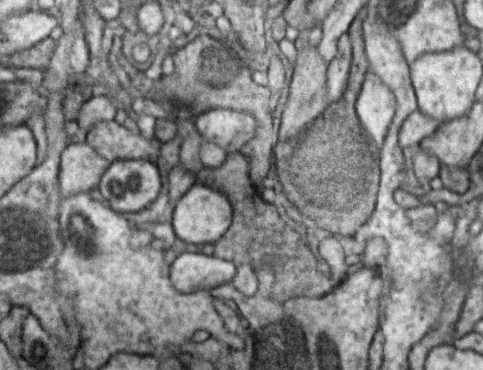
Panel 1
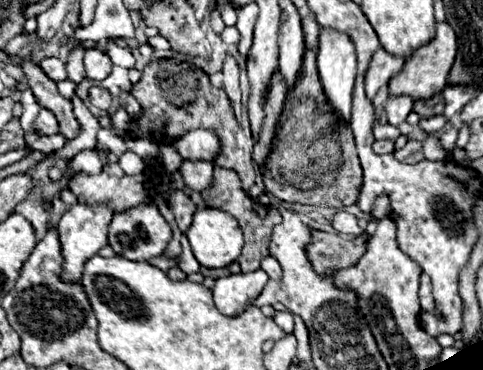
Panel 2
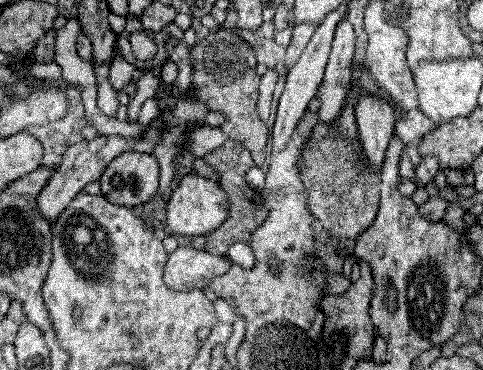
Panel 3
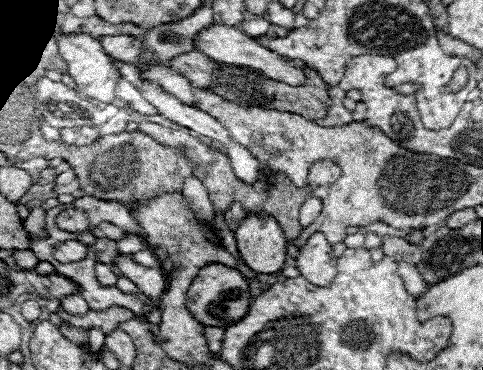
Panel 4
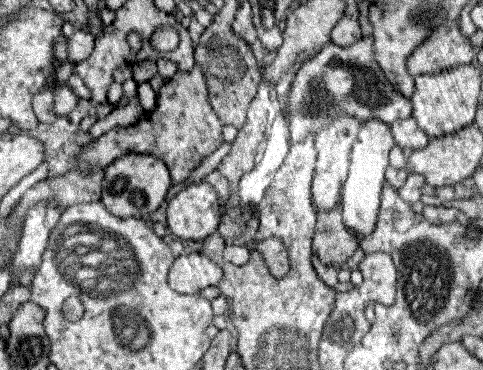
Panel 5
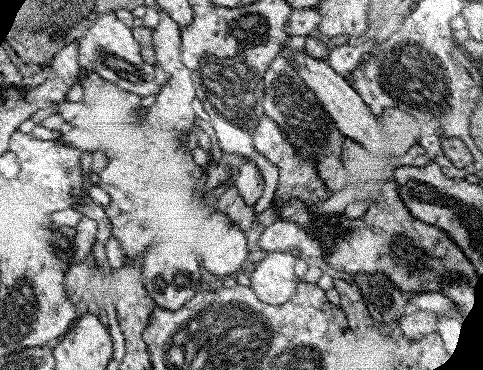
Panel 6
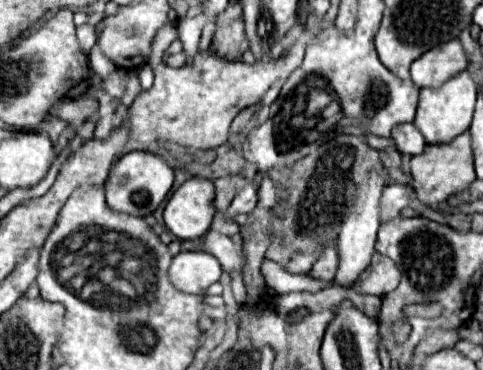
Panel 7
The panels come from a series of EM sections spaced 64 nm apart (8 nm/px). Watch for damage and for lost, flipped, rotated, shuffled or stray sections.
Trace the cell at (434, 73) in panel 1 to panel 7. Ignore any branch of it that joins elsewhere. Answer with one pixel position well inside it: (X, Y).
(441, 116)

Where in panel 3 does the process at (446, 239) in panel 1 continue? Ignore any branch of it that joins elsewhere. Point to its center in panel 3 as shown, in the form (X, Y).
(455, 216)

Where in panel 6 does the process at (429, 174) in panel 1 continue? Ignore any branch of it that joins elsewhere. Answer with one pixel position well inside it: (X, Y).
(343, 59)

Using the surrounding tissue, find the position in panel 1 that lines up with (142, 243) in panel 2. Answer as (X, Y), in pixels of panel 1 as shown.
(130, 196)

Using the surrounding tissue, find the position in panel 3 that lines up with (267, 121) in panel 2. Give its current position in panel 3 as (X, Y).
(295, 125)

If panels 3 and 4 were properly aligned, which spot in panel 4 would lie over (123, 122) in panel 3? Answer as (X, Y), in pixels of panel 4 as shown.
(156, 290)

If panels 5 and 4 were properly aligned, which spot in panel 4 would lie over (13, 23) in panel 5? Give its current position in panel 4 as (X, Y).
(41, 362)

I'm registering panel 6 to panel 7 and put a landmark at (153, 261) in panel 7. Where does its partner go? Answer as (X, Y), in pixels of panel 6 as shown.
(242, 306)

